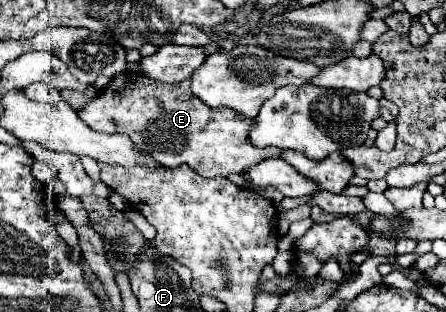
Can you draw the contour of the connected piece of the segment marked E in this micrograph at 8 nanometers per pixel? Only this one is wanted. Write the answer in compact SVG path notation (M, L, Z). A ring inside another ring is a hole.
M124 72L112 78L112 82L98 92L98 98L88 102L78 116L96 132L106 132L106 134L128 134L136 150L142 154L152 156L160 166L166 168L178 168L180 164L188 164L196 174L204 178L216 178L222 176L226 178L228 174L244 174L246 168L252 164L262 162L264 158L270 156L280 156L278 148L254 148L248 142L248 130L250 130L250 118L244 118L236 114L234 110L226 108L210 108L190 92L190 80L178 82L178 84L164 84L158 80L152 80L140 72Z

